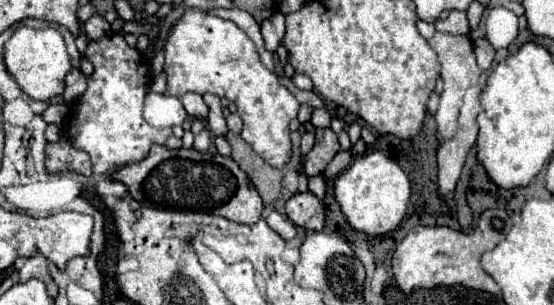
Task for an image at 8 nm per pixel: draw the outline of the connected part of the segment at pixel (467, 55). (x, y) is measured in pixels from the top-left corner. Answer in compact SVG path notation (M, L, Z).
M435 33L433 39L429 39L429 45L437 51L439 63L441 63L441 79L445 83L445 91L441 95L441 103L435 115L439 133L443 135L443 139L451 139L457 131L457 117L459 117L459 109L463 103L463 95L465 91L475 85L481 77L481 69L475 63L475 53L473 53L473 43L467 35L449 35L449 33Z

